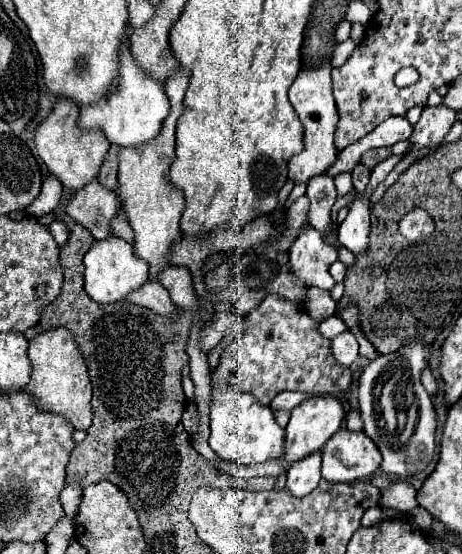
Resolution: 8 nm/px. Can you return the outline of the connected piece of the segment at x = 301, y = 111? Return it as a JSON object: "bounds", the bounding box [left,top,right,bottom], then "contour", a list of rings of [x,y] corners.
{"bounds":[287,64,339,184],"contour":[[[325,64],[319,70],[301,70],[293,86],[289,88],[289,102],[293,104],[303,124],[303,150],[295,154],[287,164],[287,178],[293,184],[307,184],[309,178],[325,174],[337,160],[337,148],[333,144],[333,134],[335,134],[339,116],[335,110],[329,72],[331,72],[331,64]]]}

